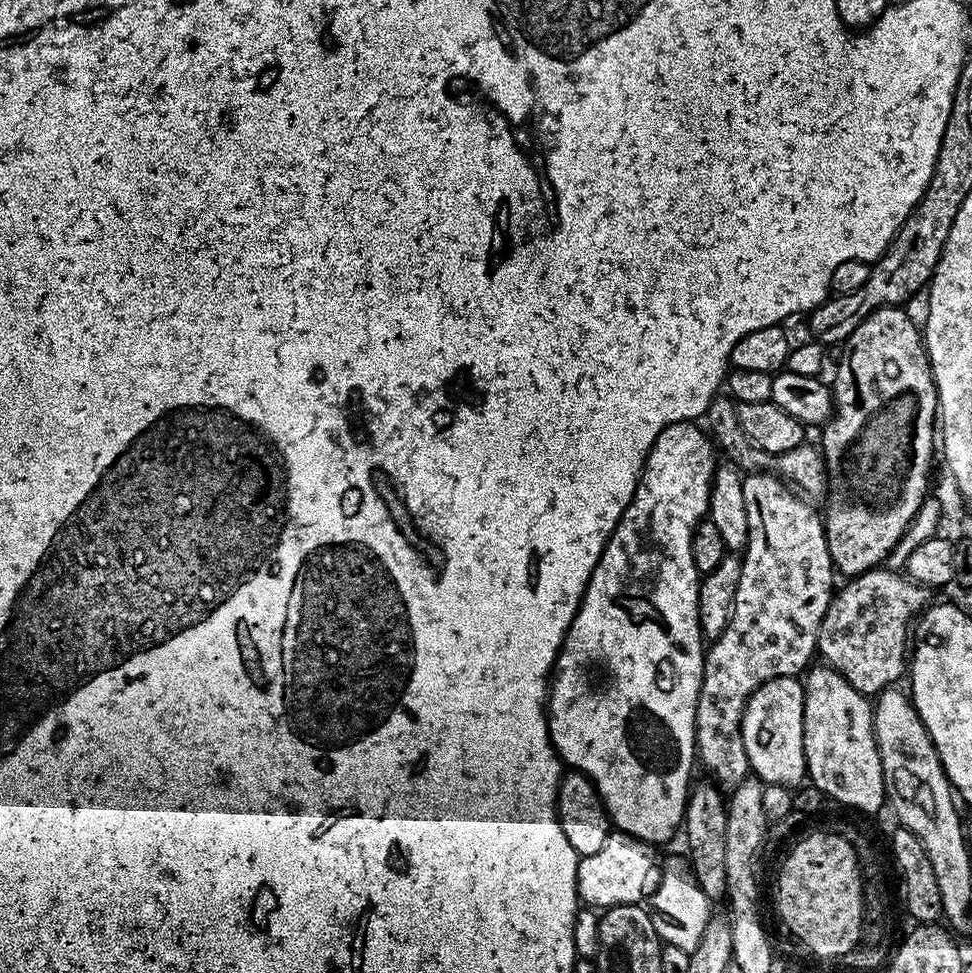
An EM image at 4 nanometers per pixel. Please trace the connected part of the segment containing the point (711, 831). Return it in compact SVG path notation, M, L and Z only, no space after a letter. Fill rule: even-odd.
M711 783L700 784L688 793L688 802L684 806L682 832L688 835L686 855L691 860L692 875L696 884L711 902L725 899L726 886L726 818L728 805L725 797L720 797ZM709 784L709 785L708 785ZM712 788L713 789L712 789ZM716 792L717 793L716 793Z

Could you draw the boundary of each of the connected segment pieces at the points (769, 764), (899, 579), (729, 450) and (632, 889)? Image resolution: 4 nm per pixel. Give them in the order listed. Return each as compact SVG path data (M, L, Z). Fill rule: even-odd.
M797 677L774 678L754 690L742 714L740 733L746 745L748 767L755 779L790 789L795 789L796 784L805 783L804 685Z
M885 566L871 568L869 572L864 572L860 576L853 576L847 581L848 585L844 589L837 591L832 597L830 606L822 618L820 633L816 639L818 656L827 667L832 668L854 690L858 690L862 695L872 698L877 695L878 690L883 690L897 683L900 676L900 667L905 667L906 652L904 647L910 644L910 628L908 623L915 621L917 617L925 611L929 603L929 589L922 584L909 579L907 575L899 571L892 571Z
M718 394L710 402L710 406L702 417L706 425L707 435L713 445L721 453L729 456L731 463L737 469L749 472L770 472L775 473L781 480L787 482L793 489L799 490L805 497L823 497L828 486L828 471L824 468L824 453L815 443L805 442L790 450L786 456L770 456L760 448L756 448L742 434L742 426L736 417L737 401L727 395ZM744 468L744 469L742 469ZM801 488L801 489L800 489Z
M619 830L611 831L606 843L596 854L583 856L576 871L576 887L579 890L581 901L590 908L607 910L616 905L640 904L643 896L647 895L646 890L652 876L655 877L658 868L658 858L656 860L657 849L646 843L644 840L634 839L633 836L626 835Z

